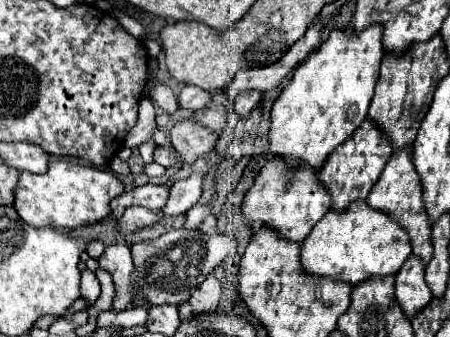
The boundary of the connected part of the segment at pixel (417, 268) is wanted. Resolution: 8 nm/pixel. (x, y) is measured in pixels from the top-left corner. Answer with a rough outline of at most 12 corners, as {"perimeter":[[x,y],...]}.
{"perimeter":[[411,256],[395,274],[395,300],[407,318],[431,302],[423,262]]}

